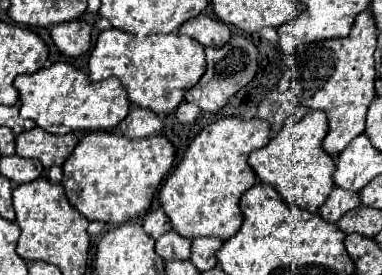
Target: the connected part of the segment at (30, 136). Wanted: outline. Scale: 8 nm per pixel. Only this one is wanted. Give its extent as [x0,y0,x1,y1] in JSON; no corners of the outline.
[16,127,76,169]

